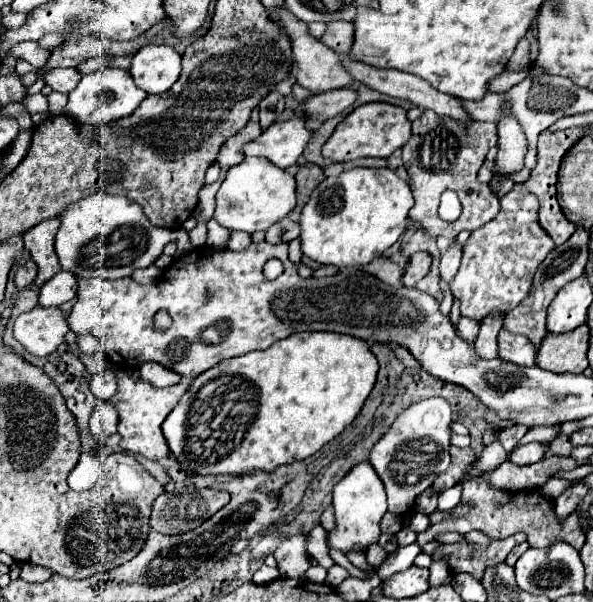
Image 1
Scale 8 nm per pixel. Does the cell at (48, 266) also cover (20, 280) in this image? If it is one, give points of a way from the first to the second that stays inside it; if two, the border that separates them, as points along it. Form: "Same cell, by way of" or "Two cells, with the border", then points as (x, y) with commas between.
Two cells, with the border (32, 259), (37, 264), (38, 267), (37, 280), (33, 283), (32, 288)

